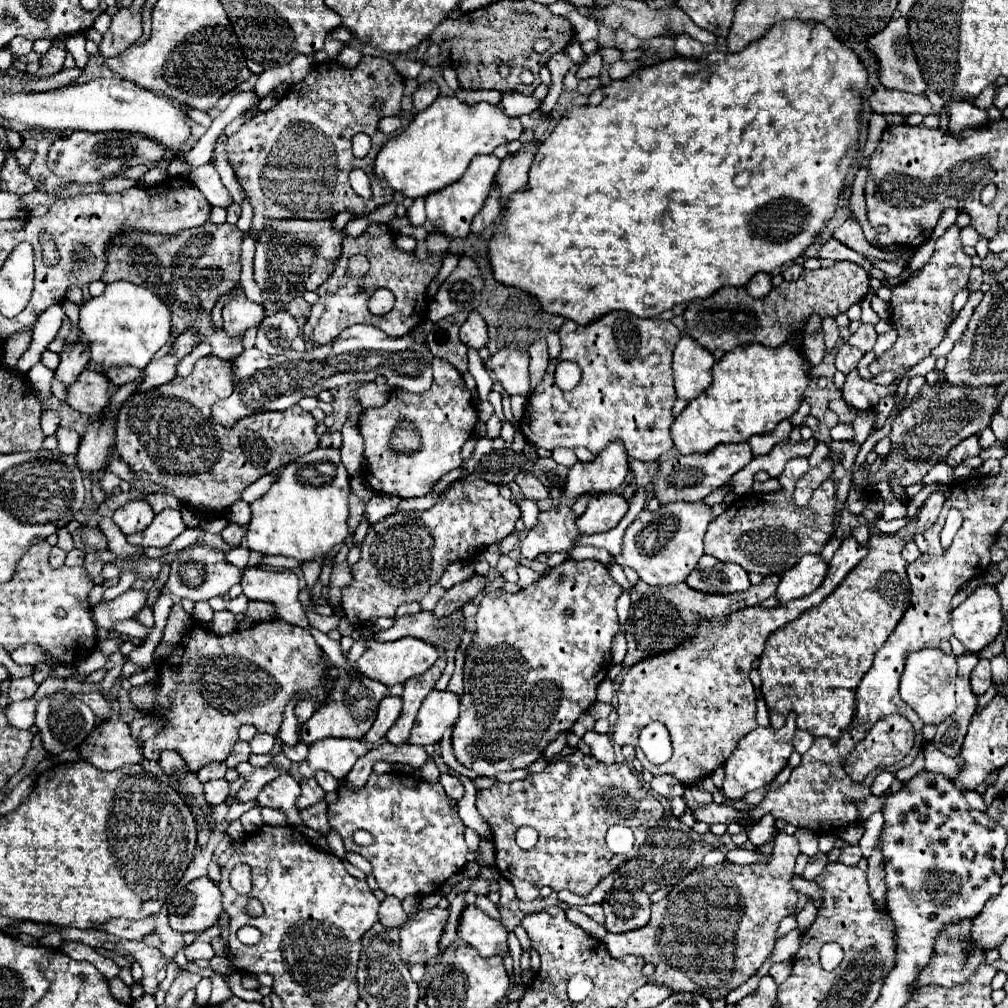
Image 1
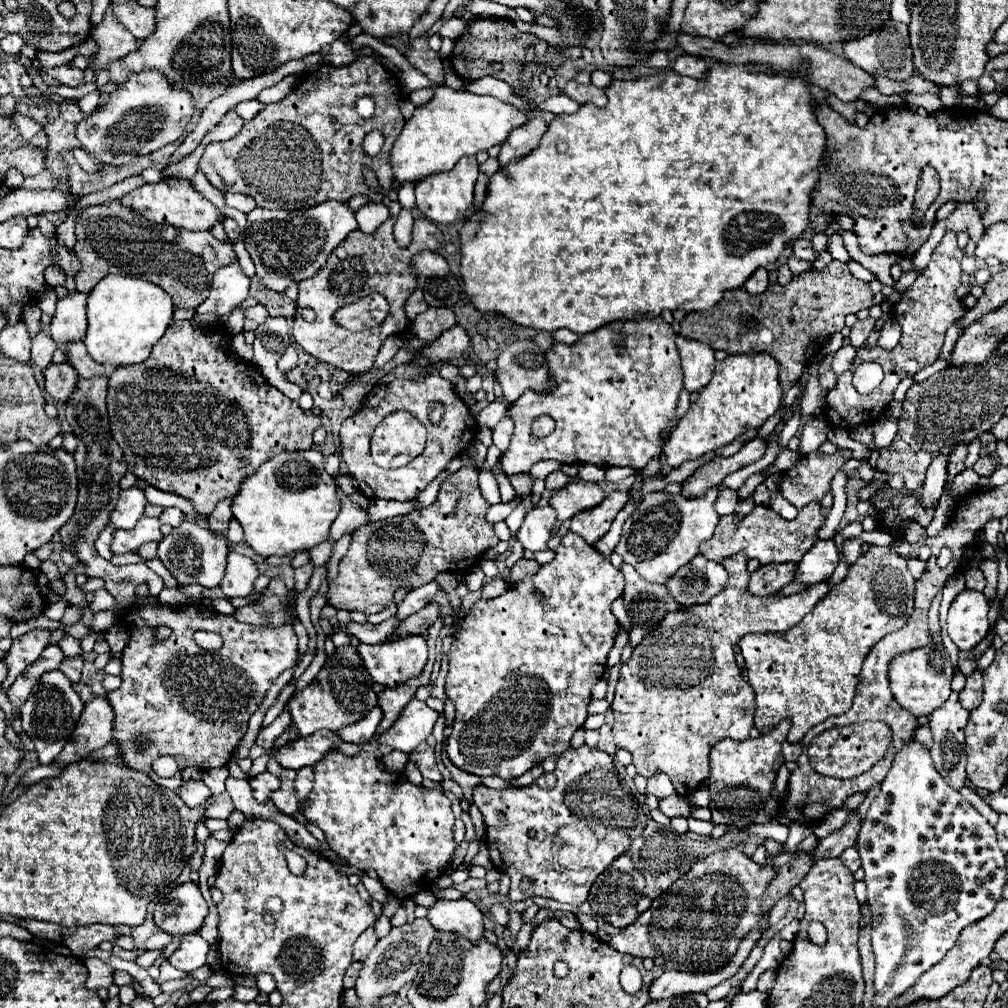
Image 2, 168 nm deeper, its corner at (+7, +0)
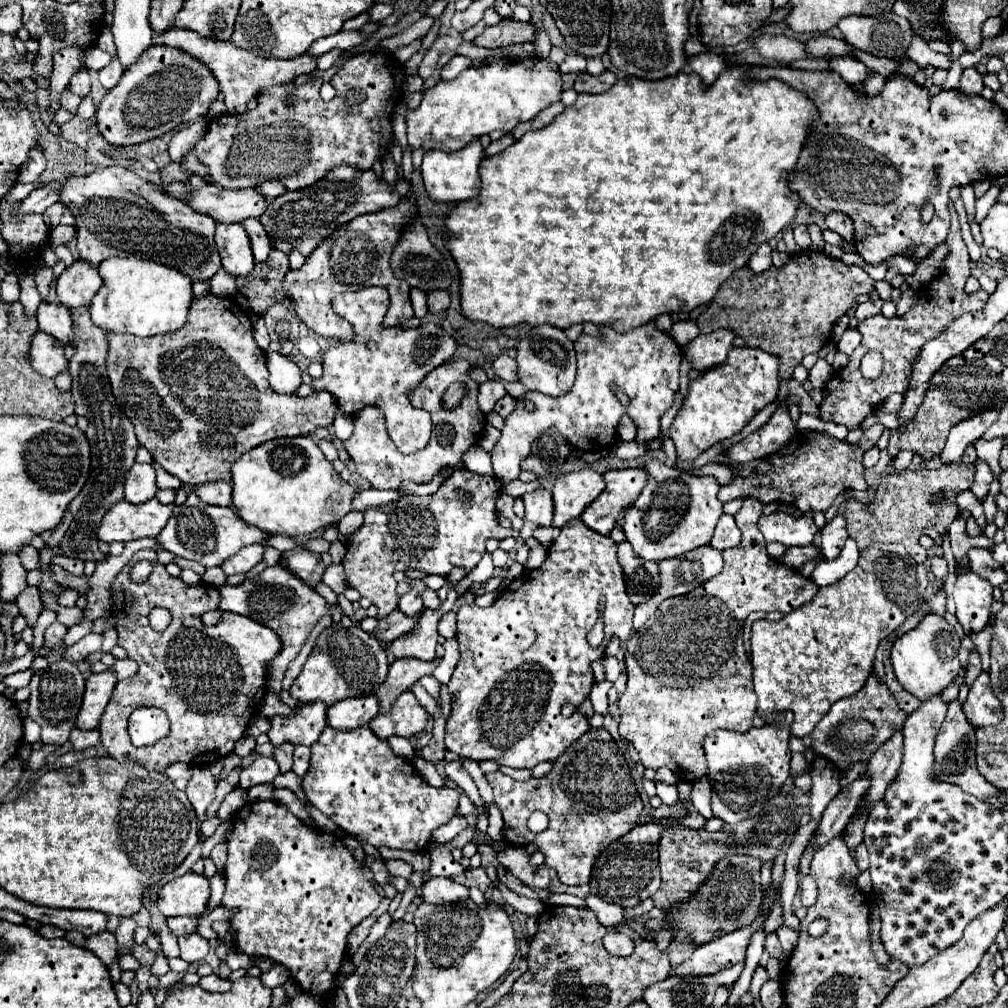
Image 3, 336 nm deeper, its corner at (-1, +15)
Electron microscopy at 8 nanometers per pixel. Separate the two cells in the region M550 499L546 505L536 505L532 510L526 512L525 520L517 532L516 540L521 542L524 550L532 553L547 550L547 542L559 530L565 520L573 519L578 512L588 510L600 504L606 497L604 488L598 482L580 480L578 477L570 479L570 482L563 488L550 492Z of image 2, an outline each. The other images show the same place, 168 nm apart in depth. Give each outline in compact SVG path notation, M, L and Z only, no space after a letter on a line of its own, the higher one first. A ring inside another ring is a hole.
M578 477L571 478L566 486L550 492L549 495L548 504L557 511L556 529L553 535L565 520L573 519L578 512L597 506L606 497L600 483L586 482Z
M536 505L526 512L525 520L517 532L516 540L521 542L524 550L532 553L547 550L547 542L556 529L557 511L549 505Z

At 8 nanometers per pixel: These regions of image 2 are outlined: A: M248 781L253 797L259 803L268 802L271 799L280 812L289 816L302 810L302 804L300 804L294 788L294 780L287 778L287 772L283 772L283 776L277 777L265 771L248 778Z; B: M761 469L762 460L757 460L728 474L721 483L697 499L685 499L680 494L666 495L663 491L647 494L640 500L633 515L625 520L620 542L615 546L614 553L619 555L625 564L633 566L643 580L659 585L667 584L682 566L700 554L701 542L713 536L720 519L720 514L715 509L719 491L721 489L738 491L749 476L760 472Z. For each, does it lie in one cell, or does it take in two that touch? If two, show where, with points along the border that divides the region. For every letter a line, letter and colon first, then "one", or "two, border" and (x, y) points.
A: two, border (278, 777), (280, 786), (269, 796), (270, 798)
B: one

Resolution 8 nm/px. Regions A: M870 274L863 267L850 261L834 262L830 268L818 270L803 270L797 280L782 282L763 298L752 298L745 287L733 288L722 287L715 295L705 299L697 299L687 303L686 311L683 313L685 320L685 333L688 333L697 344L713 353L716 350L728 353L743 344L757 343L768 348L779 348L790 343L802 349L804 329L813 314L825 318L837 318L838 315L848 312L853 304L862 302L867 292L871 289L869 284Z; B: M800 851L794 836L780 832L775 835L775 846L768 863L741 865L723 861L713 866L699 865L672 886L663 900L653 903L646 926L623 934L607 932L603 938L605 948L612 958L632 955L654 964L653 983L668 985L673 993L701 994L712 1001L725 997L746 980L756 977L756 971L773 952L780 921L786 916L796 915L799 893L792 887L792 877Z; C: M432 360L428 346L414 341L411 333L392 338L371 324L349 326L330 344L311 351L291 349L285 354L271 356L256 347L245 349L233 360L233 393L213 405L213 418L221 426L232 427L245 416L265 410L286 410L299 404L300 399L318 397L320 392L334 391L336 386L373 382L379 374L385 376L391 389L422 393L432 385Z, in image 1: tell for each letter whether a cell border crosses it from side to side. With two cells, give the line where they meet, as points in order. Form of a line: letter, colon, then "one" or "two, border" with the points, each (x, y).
A: one
B: one
C: one

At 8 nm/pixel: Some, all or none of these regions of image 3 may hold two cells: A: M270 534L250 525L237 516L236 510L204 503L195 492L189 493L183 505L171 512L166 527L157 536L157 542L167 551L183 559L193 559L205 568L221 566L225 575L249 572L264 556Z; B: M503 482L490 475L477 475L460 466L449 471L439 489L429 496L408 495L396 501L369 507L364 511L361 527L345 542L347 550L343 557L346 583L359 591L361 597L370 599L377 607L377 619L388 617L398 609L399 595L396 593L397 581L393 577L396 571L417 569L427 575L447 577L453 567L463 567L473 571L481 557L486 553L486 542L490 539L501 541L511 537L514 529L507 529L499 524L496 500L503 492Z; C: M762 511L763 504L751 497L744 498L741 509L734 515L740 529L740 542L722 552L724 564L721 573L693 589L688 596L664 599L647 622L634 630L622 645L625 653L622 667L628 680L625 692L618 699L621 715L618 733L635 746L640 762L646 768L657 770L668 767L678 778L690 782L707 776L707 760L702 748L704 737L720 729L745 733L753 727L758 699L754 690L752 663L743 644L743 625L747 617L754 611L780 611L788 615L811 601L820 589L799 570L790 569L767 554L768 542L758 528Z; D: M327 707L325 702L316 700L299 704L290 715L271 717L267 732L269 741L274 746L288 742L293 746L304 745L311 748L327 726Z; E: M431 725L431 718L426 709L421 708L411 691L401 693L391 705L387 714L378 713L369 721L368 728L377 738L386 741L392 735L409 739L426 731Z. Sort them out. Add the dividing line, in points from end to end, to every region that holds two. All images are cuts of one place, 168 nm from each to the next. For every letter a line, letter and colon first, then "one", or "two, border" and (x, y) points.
A: two, border (264, 546), (260, 543), (249, 544), (229, 556), (219, 565)
B: one
C: one
D: one
E: one

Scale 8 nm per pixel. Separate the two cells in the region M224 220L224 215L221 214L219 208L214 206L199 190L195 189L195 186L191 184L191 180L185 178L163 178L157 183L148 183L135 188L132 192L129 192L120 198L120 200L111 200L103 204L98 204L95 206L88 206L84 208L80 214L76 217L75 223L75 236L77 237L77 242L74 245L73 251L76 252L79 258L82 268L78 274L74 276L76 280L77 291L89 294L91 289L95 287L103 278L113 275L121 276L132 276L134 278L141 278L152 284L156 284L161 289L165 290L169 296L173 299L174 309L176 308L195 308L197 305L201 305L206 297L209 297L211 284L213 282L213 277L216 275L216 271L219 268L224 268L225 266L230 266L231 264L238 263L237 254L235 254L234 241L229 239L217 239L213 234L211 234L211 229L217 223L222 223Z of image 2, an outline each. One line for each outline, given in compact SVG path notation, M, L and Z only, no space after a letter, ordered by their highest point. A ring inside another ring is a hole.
M163 178L157 183L148 183L135 188L120 198L121 205L141 214L146 220L160 225L169 225L189 231L205 231L222 223L224 215L195 186L185 178Z
M111 200L103 204L88 206L76 217L75 236L77 242L73 251L76 252L82 268L74 276L77 291L89 294L103 278L113 275L132 276L156 284L165 290L173 299L174 309L195 308L209 297L213 277L219 268L238 263L235 254L234 241L217 239L211 231L189 231L169 225L160 225L146 220L141 214L133 212L130 208L121 205L118 200Z

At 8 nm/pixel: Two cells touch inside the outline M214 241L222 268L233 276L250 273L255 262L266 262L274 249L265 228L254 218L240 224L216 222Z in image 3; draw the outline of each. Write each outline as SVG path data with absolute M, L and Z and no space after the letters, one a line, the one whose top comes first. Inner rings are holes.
M252 218L250 220L245 220L240 224L249 234L254 261L257 263L266 262L274 247L271 238L269 238L268 233L265 231L265 228L263 228L259 219Z
M216 222L214 241L226 273L250 273L255 261L249 234L241 224Z

